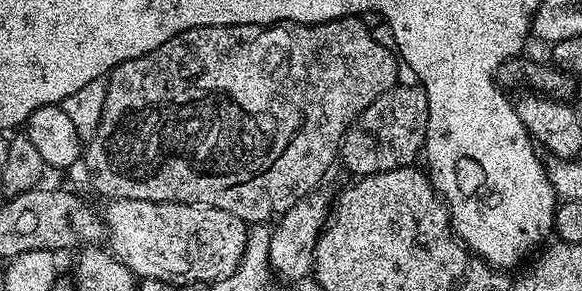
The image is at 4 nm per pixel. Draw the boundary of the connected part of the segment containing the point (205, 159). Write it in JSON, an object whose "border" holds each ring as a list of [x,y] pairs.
{"border":[[[359,17],[339,18],[333,22],[320,22],[317,26],[297,26],[295,24],[277,24],[275,26],[203,26],[194,30],[187,30],[181,34],[176,34],[170,40],[166,40],[166,44],[162,44],[158,48],[154,48],[154,52],[146,52],[146,56],[138,56],[134,60],[126,60],[122,64],[118,64],[118,68],[114,68],[112,73],[106,78],[106,104],[102,108],[102,120],[98,124],[98,132],[94,132],[94,136],[87,139],[86,149],[82,154],[82,166],[88,169],[88,178],[92,181],[92,186],[100,194],[105,194],[105,199],[125,198],[126,200],[146,200],[150,202],[181,202],[182,204],[198,204],[199,206],[209,206],[218,210],[230,212],[236,218],[241,218],[246,224],[252,222],[264,222],[267,218],[275,219],[277,216],[284,214],[298,200],[302,200],[307,194],[313,193],[317,189],[316,186],[324,178],[324,173],[332,166],[332,161],[337,161],[340,144],[344,140],[344,134],[354,124],[356,117],[360,115],[366,108],[370,108],[370,104],[374,104],[374,100],[378,100],[378,96],[382,96],[393,86],[397,85],[396,66],[398,67],[398,58],[391,49],[387,50],[366,27],[363,26]]]}

